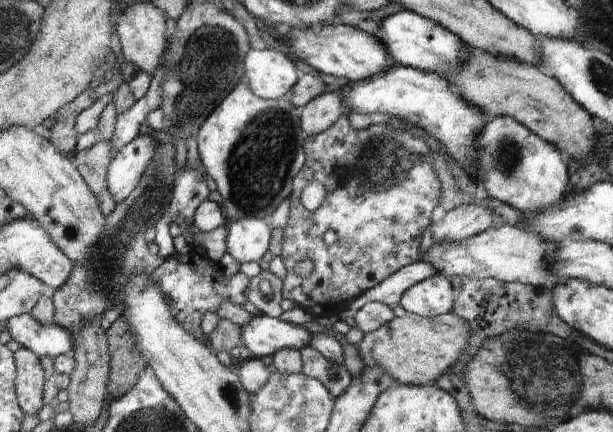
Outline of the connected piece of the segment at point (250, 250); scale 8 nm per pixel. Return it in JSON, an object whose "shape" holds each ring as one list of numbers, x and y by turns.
{"shape":[[245,217,229,222,226,240,227,252,240,264,249,260,261,260,269,248,271,230,264,218]]}

